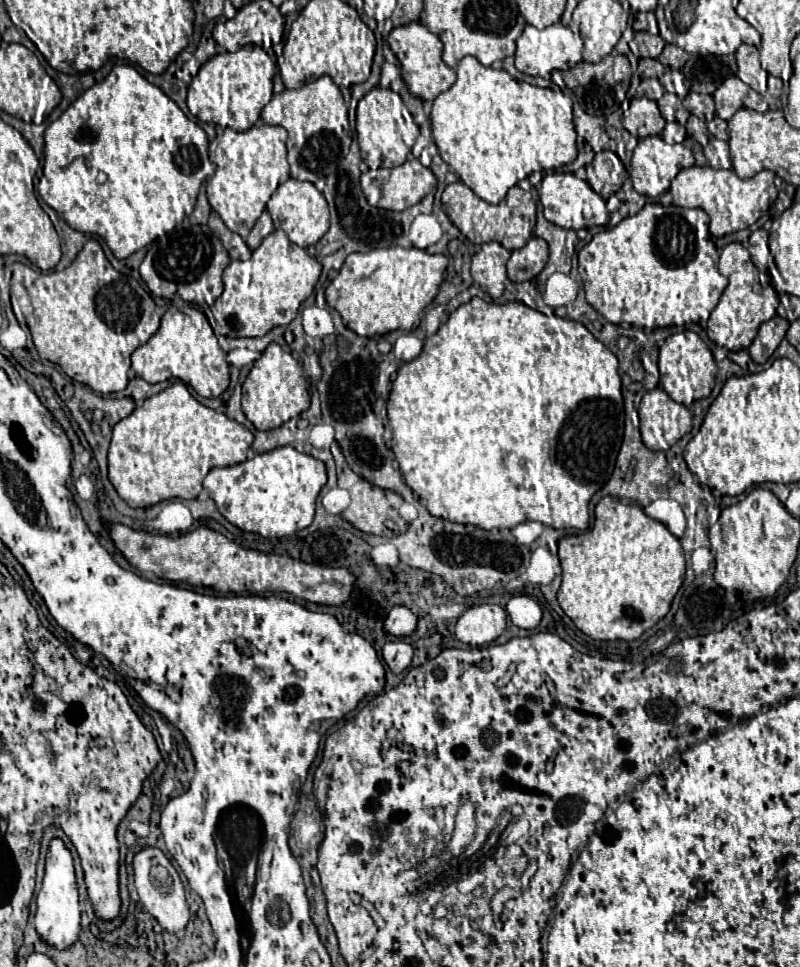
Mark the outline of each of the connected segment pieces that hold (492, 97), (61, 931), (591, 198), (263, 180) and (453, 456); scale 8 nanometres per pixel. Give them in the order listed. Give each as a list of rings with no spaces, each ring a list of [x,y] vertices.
[[[463,57],[457,65],[457,81],[445,91],[445,93],[439,93],[433,101],[433,109],[431,109],[431,131],[433,131],[433,139],[435,139],[435,145],[439,149],[439,155],[443,157],[445,161],[445,155],[449,155],[449,165],[455,169],[455,173],[459,175],[459,179],[475,193],[479,195],[483,201],[487,203],[493,203],[497,205],[499,201],[503,201],[503,197],[507,195],[507,191],[517,185],[517,181],[529,177],[533,171],[545,171],[545,169],[555,169],[555,167],[561,167],[561,165],[567,165],[571,163],[575,157],[577,157],[577,145],[575,145],[575,125],[573,125],[573,111],[571,111],[571,99],[567,95],[563,95],[561,91],[553,91],[553,89],[543,89],[543,87],[535,87],[535,85],[529,85],[525,81],[515,81],[505,69],[493,69],[493,67],[485,67],[481,65],[475,57]]]
[[[53,839],[47,853],[43,887],[37,895],[35,929],[49,947],[59,951],[69,949],[79,939],[81,911],[79,911],[79,895],[77,895],[77,883],[75,883],[75,871],[73,871],[73,857],[61,839]]]
[[[547,173],[543,177],[539,199],[545,207],[547,221],[563,227],[563,229],[583,229],[593,225],[607,225],[609,211],[605,209],[605,201],[589,187],[587,181],[571,175],[571,173]]]
[[[279,125],[251,127],[241,133],[225,129],[217,143],[217,149],[213,151],[213,163],[217,169],[207,181],[207,197],[213,205],[213,211],[219,213],[225,225],[241,237],[247,237],[277,185],[289,179],[285,141],[287,131]]]
[[[473,297],[469,303],[461,305],[449,315],[447,323],[443,323],[435,335],[425,339],[423,351],[417,359],[401,365],[401,369],[397,371],[387,403],[389,427],[393,433],[391,451],[395,453],[405,483],[413,489],[413,493],[417,493],[421,505],[425,505],[433,517],[463,525],[477,525],[483,529],[513,529],[523,521],[539,521],[553,529],[587,529],[589,499],[609,481],[623,439],[621,394],[622,383],[617,373],[617,357],[601,341],[597,341],[585,325],[556,315],[547,317],[519,301],[499,305]]]

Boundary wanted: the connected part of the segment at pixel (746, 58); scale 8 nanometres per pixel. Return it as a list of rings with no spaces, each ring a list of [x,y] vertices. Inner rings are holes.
[[[741,45],[735,51],[737,57],[737,77],[747,83],[751,89],[755,89],[757,93],[765,93],[767,89],[767,71],[759,65],[759,51],[753,45]]]

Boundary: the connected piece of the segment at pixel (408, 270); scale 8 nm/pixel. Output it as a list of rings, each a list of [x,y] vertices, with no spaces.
[[[371,249],[367,253],[351,253],[339,275],[325,289],[325,299],[339,311],[345,327],[363,337],[383,335],[395,329],[411,331],[419,323],[423,309],[435,299],[443,273],[447,269],[445,255],[431,255],[423,249]]]

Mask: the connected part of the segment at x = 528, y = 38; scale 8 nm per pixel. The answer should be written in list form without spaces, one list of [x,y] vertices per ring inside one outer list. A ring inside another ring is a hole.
[[[525,25],[523,35],[517,39],[517,51],[515,51],[515,67],[527,75],[533,77],[551,77],[551,71],[567,71],[575,67],[581,61],[583,41],[579,35],[575,35],[565,25],[549,25],[545,29],[535,29],[533,25]]]

